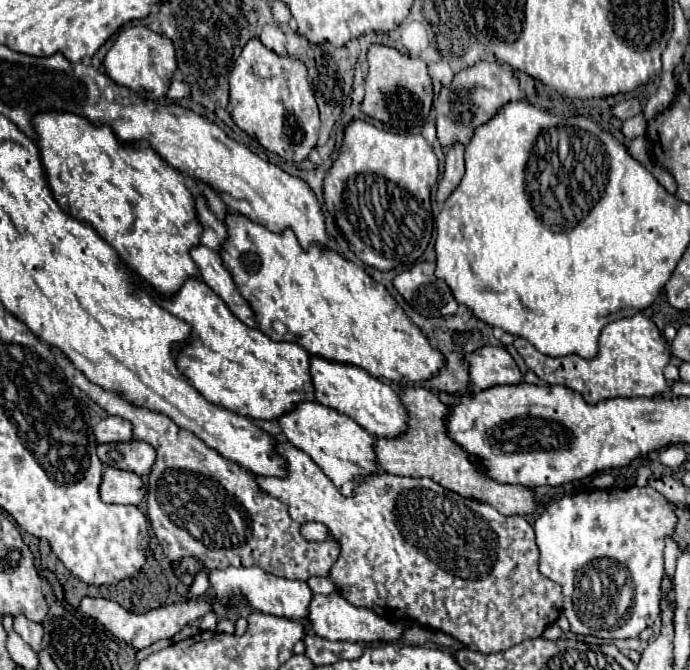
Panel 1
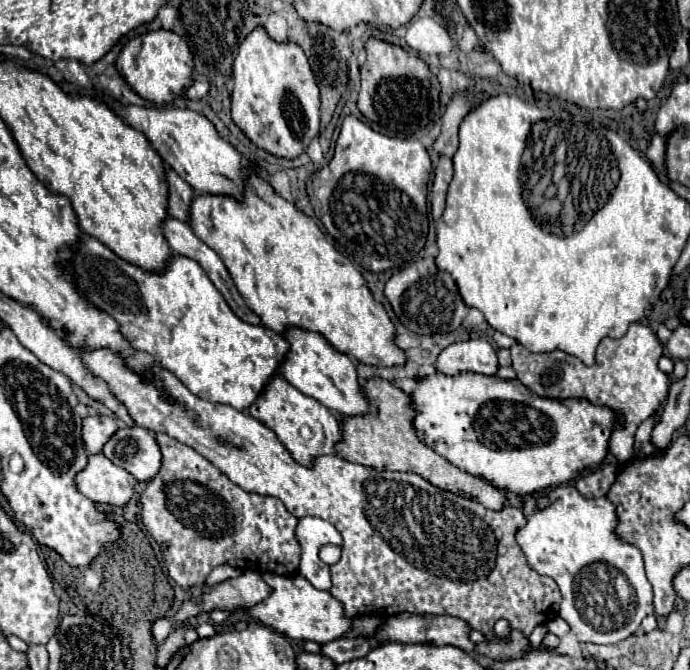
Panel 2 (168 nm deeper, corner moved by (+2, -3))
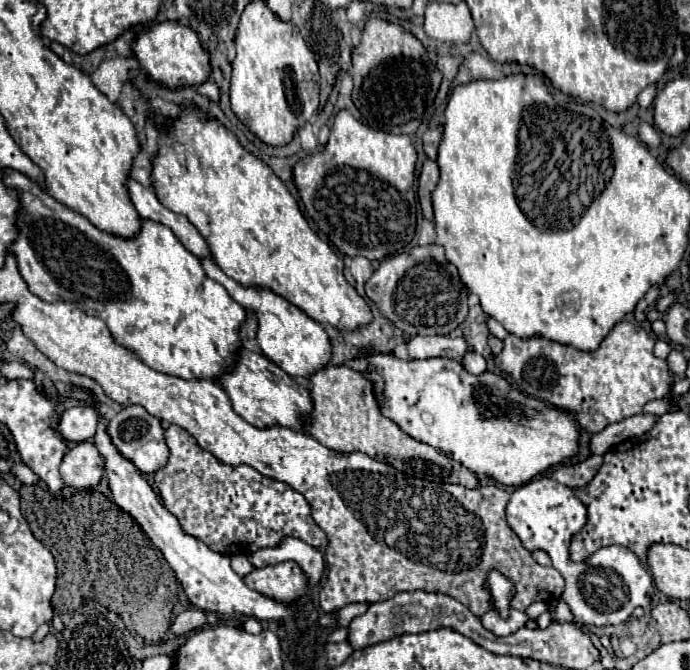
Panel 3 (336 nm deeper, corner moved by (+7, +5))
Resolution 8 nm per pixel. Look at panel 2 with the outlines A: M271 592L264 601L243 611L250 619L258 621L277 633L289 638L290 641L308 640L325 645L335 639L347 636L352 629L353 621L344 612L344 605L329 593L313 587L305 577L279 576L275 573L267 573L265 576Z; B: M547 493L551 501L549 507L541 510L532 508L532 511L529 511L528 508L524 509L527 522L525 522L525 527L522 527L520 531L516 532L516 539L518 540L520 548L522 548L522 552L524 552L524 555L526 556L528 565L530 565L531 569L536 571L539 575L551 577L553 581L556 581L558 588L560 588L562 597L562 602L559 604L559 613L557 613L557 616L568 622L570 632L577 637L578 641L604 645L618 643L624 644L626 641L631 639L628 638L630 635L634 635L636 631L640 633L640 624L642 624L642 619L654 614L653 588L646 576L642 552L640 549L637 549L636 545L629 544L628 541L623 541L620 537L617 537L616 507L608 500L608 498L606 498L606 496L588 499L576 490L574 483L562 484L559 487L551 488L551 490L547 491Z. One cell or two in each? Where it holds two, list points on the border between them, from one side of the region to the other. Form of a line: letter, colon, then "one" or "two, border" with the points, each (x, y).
A: one
B: one

